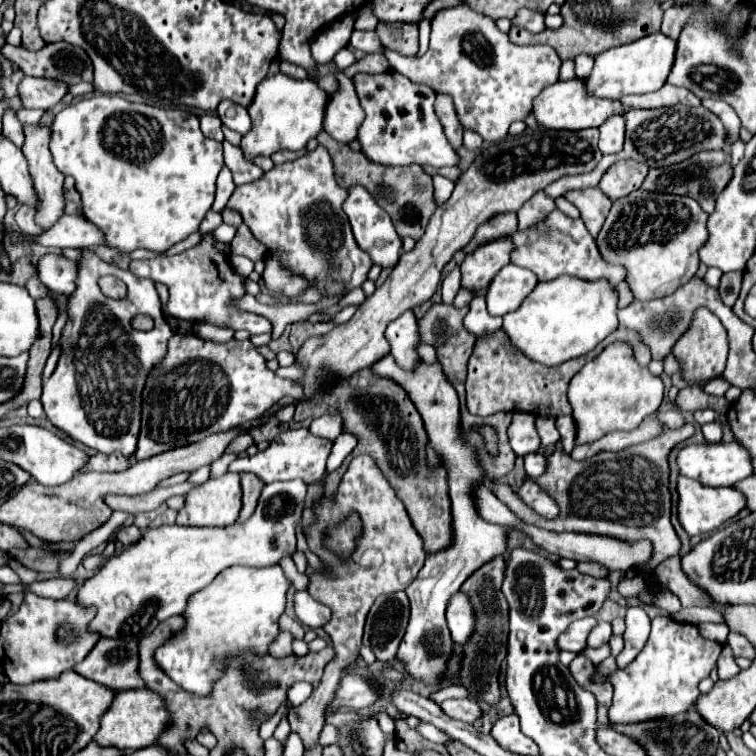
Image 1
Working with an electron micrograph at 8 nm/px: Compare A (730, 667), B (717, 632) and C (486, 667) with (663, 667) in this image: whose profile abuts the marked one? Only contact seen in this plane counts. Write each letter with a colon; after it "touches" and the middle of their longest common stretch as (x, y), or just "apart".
A: touches (719, 655)
B: touches (706, 637)
C: apart

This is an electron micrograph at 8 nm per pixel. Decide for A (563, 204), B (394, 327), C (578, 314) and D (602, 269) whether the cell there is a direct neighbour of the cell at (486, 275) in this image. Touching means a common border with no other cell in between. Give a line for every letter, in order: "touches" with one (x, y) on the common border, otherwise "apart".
A: apart
B: apart
C: apart
D: touches (514, 248)

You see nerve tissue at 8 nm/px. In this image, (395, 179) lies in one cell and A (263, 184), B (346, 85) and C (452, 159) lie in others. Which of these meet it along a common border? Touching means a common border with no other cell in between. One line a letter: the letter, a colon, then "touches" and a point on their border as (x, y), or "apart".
A: touches (333, 167)
B: touches (333, 138)
C: touches (388, 164)

